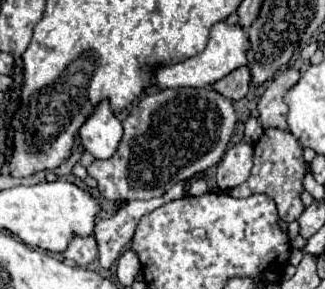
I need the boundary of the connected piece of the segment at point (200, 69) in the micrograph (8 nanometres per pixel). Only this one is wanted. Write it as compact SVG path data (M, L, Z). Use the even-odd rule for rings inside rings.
M217 22L211 28L211 36L209 42L205 46L205 50L197 56L191 56L187 60L175 62L171 64L161 64L157 68L153 68L151 72L151 80L153 84L157 84L159 90L165 88L203 88L209 84L215 84L217 80L225 78L227 74L231 74L235 68L245 66L245 52L249 50L249 38L245 36L245 30L239 24L227 24L227 22Z

